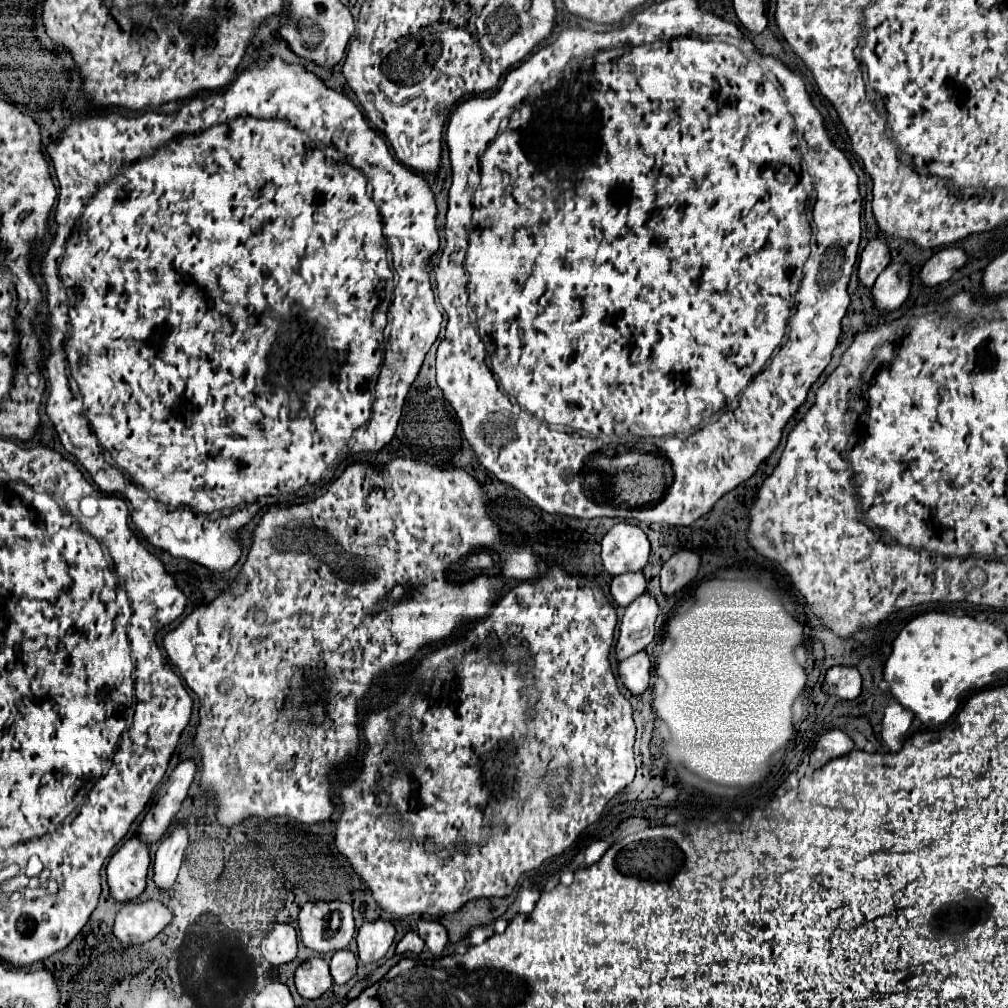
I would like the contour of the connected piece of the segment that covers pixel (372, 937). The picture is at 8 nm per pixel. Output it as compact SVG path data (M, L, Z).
M390 921L364 923L356 935L360 961L362 963L380 961L388 953L390 945L394 943L394 937L396 937L396 931Z

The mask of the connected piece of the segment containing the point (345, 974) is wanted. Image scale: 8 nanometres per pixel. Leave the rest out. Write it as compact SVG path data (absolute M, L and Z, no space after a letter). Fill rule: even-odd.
M336 951L330 959L330 971L336 985L348 983L356 973L356 957L350 951Z

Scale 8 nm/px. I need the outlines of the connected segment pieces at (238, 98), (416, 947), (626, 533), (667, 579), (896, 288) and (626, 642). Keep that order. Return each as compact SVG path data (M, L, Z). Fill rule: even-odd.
M272 57L272 59L268 59L268 61L264 61L264 59L254 61L248 69L244 69L242 73L238 73L236 79L234 79L228 87L224 87L224 89L220 89L220 91L216 91L216 93L212 93L212 95L208 95L208 97L194 97L194 99L188 101L176 115L159 114L151 110L145 111L142 114L143 115L120 115L118 111L104 111L104 113L90 111L90 113L86 113L86 115L80 115L80 117L72 119L72 123L66 125L66 129L60 133L60 137L54 139L54 141L50 141L48 147L46 147L46 151L48 151L50 159L52 159L52 165L58 167L58 181L60 181L60 193L58 193L58 203L56 203L56 215L54 215L54 219L56 219L58 225L62 224L72 229L72 237L68 237L68 233L64 233L64 239L54 239L54 237L52 237L52 241L56 241L56 245L50 241L46 253L44 253L42 261L40 261L40 273L42 273L44 283L46 283L46 307L48 307L48 317L46 317L46 323L44 323L44 333L48 335L48 345L50 345L50 347L48 347L48 357L46 357L46 361L44 361L44 377L46 377L46 387L48 387L46 415L50 417L50 421L52 421L52 425L54 425L54 429L56 429L56 433L58 433L60 443L64 445L64 449L78 459L78 463L90 473L92 481L94 481L102 491L106 491L106 493L118 493L118 495L122 495L122 497L126 497L126 499L130 501L130 505L132 505L132 521L134 521L136 529L148 539L148 543L152 543L152 545L158 547L158 549L168 551L172 557L184 557L184 559L194 561L194 563L198 563L198 565L214 571L214 573L222 573L222 571L232 569L232 567L238 563L238 559L240 559L240 555L242 555L242 547L240 547L240 543L236 541L236 535L252 521L252 517L254 517L252 511L256 511L256 509L260 511L260 505L262 505L262 503L258 501L260 497L270 497L270 495L272 495L272 497L280 497L282 493L300 491L300 489L306 487L306 485L318 483L318 481L322 479L324 471L336 461L336 457L338 457L340 451L348 445L350 439L352 439L352 449L354 449L356 453L368 453L368 455L370 455L370 453L378 453L384 445L388 445L388 443L392 441L392 437L394 437L394 433L396 433L396 427L398 427L398 421L400 421L400 417L402 417L402 409L407 399L408 391L410 391L410 387L412 387L412 383L414 383L414 379L416 379L414 375L418 375L418 371L420 371L420 367L422 367L422 363L424 363L426 353L428 353L430 347L436 343L438 333L440 333L440 323L442 323L442 313L440 313L438 305L436 305L436 297L434 297L432 281L430 281L430 271L428 271L428 269L432 267L430 261L432 261L434 253L438 251L436 199L434 199L434 191L430 189L430 185L428 185L428 181L426 181L424 175L420 175L418 171L412 171L412 169L404 167L404 165L398 163L398 161L394 161L394 157L390 155L390 149L388 149L386 141L382 139L382 135L378 135L378 131L374 131L374 129L368 125L368 121L366 121L364 115L360 113L360 109L358 109L348 97L344 97L342 93L326 87L324 81L322 81L316 73L312 73L312 71L300 67L300 65L288 65L288 63L284 63L280 57ZM366 179L368 179L368 181L372 183L372 187L374 187L374 195L372 195L372 197L374 197L376 203L372 201L372 197L366 197ZM384 241L386 241L386 245L388 245L388 249L390 249L390 253L392 253L392 265L390 265L390 261L388 261ZM60 277L62 277L62 283L64 283L66 293L68 293L68 299L66 299L66 301L68 301L68 311L66 311L66 307L64 307L64 325L60 325ZM390 303L392 303L390 337L386 339L386 353L384 353L384 327L386 327L386 315L388 315ZM68 369L70 369L70 377L76 379L80 393L72 393L72 383L68 381ZM376 375L378 375L378 383L376 383L376 387L374 387L374 405L372 405L372 383L374 383ZM80 395L82 395L82 401L84 401L84 415L86 415L88 421L84 421L84 415L82 415ZM100 447L102 447L106 453L110 453L110 457L114 459L114 465L116 465L116 467L114 467L114 465L108 465L108 463L104 461L104 455L102 455L102 449L100 449ZM166 505L170 505L170 507L190 507L190 509L194 509L194 511L198 511L198 513L204 513L204 515L194 515L190 509L176 509L176 511L166 513ZM210 513L222 513L222 515L232 513L232 515L230 515L230 517L216 517L216 519L212 519L212 517L208 517Z
M408 931L402 939L400 939L400 943L396 945L396 953L398 955L404 955L404 953L422 953L422 949L424 949L424 941L418 937L418 933L414 933L414 931Z
M618 523L602 539L602 561L610 575L642 571L648 555L650 541L638 525Z
M678 551L674 553L660 571L660 583L662 591L666 595L672 595L680 589L684 589L698 573L700 567L700 557L694 551Z
M906 263L888 265L872 287L876 309L880 311L898 309L910 295L910 287L912 287L912 267Z
M642 593L628 607L620 623L620 637L616 643L618 661L646 649L646 645L656 635L656 617L660 607L650 593Z

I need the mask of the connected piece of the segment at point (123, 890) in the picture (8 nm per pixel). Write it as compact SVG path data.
M136 835L126 839L118 851L110 857L106 867L110 895L120 903L134 901L146 887L150 867L150 851L144 841Z

